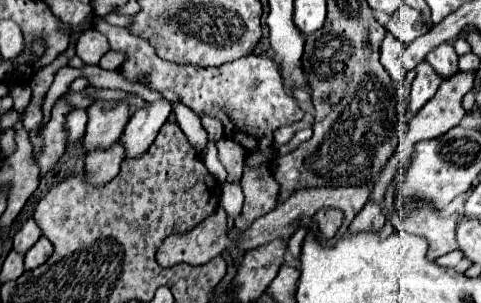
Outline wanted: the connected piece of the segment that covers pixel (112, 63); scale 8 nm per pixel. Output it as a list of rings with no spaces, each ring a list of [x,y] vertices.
[[[108,51],[106,57],[100,59],[98,67],[102,67],[102,69],[118,69],[120,63],[122,63],[122,57],[118,57],[118,53],[114,53],[114,51]]]

